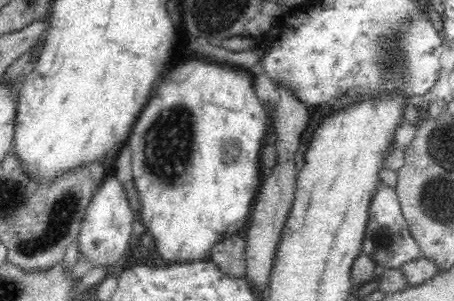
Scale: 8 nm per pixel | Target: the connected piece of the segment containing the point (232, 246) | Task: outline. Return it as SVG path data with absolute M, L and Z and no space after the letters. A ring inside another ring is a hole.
M243 234L224 236L214 244L209 257L216 262L224 275L242 276L245 274L245 237Z

